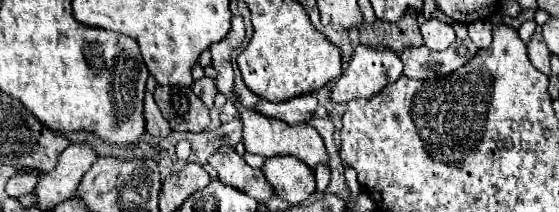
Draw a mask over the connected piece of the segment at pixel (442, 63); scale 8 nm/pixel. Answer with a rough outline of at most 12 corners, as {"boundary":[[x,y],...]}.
{"boundary":[[458,39],[444,51],[426,45],[400,59],[404,75],[432,79],[456,71],[478,49]]}

